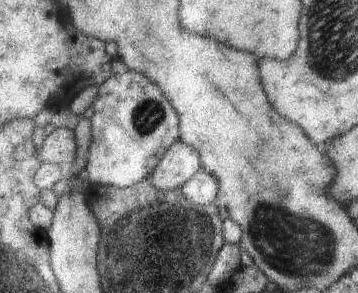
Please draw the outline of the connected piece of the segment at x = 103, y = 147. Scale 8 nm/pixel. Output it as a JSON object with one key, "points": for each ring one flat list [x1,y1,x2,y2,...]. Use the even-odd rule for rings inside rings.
{"points":[[130,71,130,73,124,73,124,75,114,75,110,80,107,80,104,84,101,85,100,95,93,103,95,110,95,116,91,118,92,122,92,145,89,151,89,161,86,168,86,177,89,182,100,185,114,185,118,188,129,188,134,185,140,184,146,179,152,177,156,169,150,171,150,161,154,161,154,165,158,165,156,161,162,159,162,155,180,139,180,115,176,111,176,107,170,103,170,99,166,97,166,93,160,89,160,85,157,85,156,82,152,83,148,77,144,77,142,73,136,73,136,71]]}

